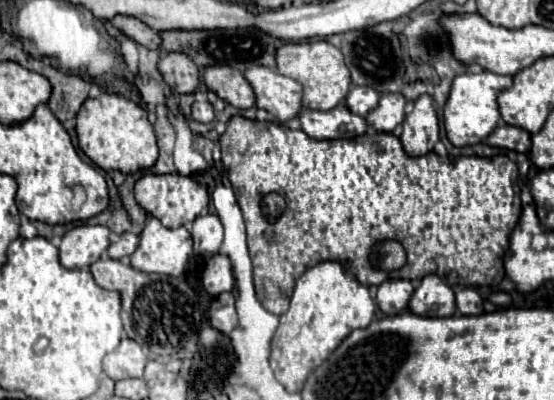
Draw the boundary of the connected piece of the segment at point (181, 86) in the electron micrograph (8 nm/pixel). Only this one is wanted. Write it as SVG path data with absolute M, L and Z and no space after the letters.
M164 55L158 61L158 71L164 83L176 93L194 93L200 87L198 67L188 55Z

